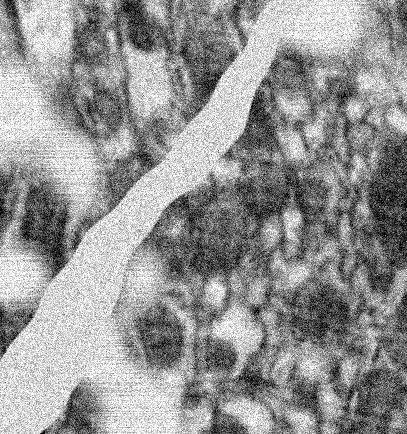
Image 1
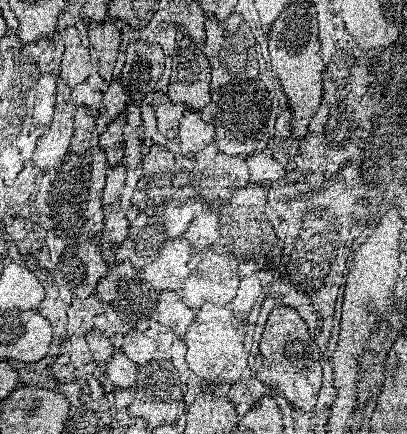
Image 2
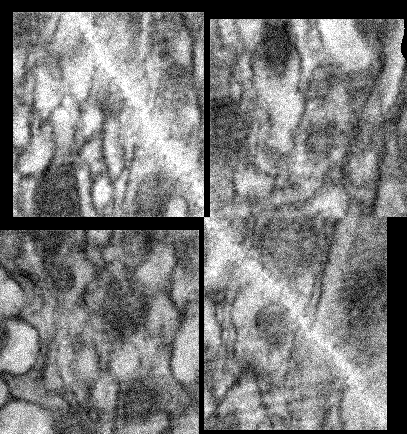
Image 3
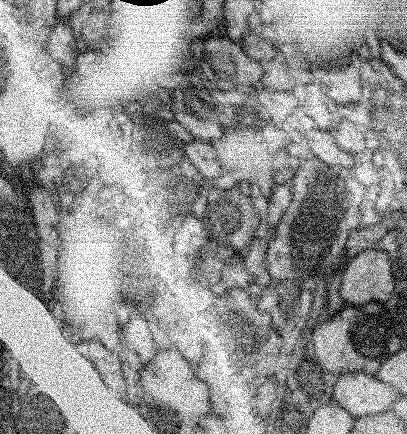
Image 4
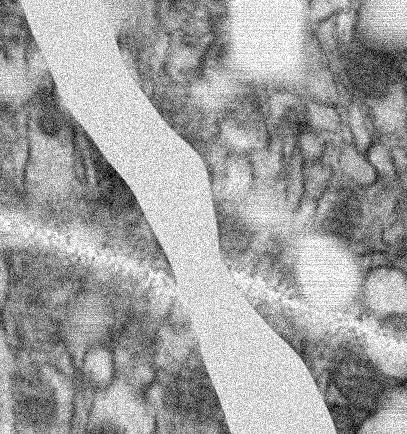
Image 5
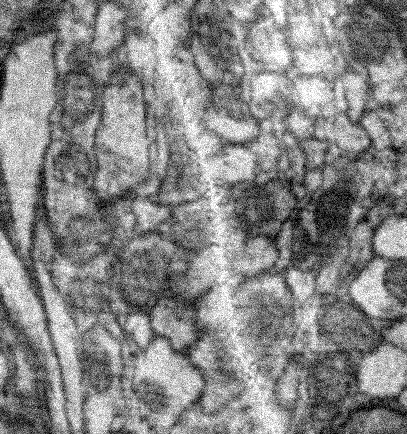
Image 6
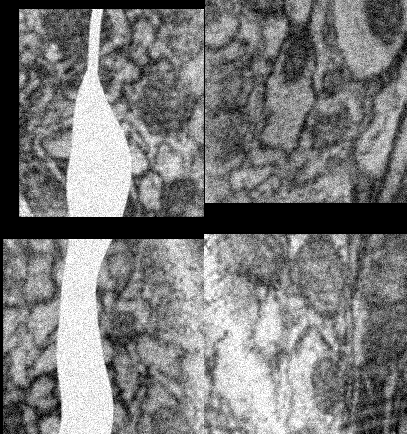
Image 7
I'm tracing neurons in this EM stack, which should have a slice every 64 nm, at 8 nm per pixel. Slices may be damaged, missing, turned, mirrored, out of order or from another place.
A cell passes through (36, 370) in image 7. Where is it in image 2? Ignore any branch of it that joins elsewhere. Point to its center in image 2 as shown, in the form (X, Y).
(113, 103)

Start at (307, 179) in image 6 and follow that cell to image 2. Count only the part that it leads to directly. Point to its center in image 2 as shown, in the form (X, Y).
(115, 178)

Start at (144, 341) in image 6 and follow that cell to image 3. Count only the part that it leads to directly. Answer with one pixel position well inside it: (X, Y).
(216, 261)

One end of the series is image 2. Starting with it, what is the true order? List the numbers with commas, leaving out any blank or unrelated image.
2, 3, 7, 4, 1, 5, 6

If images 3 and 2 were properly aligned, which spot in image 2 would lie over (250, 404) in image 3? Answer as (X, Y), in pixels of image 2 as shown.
(268, 433)

